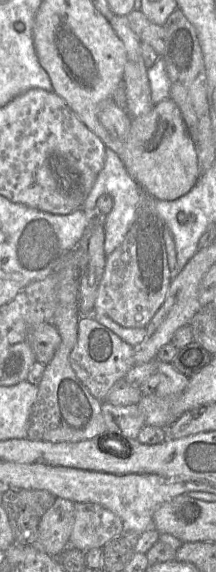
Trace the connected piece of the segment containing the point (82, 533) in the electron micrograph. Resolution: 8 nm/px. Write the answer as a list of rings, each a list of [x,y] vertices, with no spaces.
[[[75,503],[75,521],[69,538],[69,547],[87,552],[100,548],[124,533],[123,521],[99,504]]]

